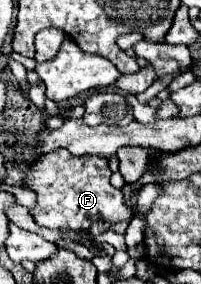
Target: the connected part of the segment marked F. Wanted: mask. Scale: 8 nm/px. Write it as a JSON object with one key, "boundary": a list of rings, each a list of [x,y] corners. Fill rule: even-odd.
{"boundary":[[[64,148],[42,155],[40,159],[36,159],[36,163],[30,167],[30,171],[26,175],[26,185],[32,191],[36,191],[36,195],[38,195],[38,205],[32,211],[34,221],[38,225],[42,225],[46,229],[54,229],[54,231],[82,231],[82,229],[88,231],[92,227],[92,223],[98,223],[98,221],[106,221],[106,223],[130,221],[132,211],[124,205],[122,191],[110,185],[110,175],[112,175],[112,171],[108,167],[108,159],[100,159],[98,155],[74,157]]]}

